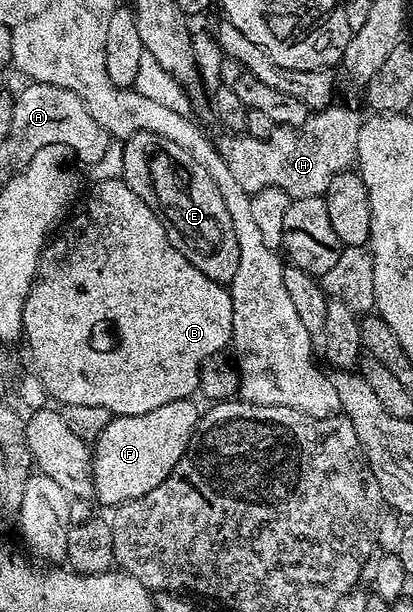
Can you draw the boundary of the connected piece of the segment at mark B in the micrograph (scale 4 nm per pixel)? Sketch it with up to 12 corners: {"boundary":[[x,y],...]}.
{"boundary":[[121,178],[22,311],[53,402],[146,415],[232,343],[231,292]]}

